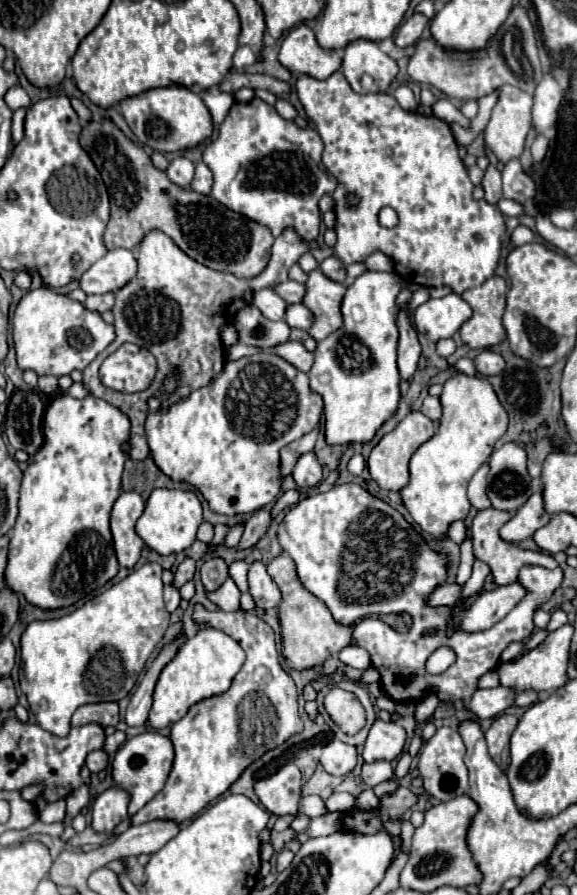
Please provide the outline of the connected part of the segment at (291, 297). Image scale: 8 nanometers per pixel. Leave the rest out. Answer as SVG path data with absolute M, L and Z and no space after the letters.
M287 280L287 282L279 284L279 286L275 286L275 292L279 296L283 296L289 304L295 304L295 302L303 302L303 294L307 294L307 288L301 282Z

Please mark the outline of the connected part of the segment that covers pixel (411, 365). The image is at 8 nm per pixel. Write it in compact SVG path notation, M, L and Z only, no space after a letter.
M419 288L413 292L411 300L405 302L397 310L397 326L399 326L399 346L397 346L397 366L401 380L407 380L415 370L417 370L417 360L421 354L421 346L417 340L417 330L413 328L411 314L417 306L429 300L429 290Z

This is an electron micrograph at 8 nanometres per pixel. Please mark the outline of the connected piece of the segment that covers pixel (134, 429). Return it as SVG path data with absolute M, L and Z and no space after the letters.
M159 230L149 232L143 238L143 242L137 248L137 262L139 262L137 276L115 294L113 326L117 338L113 346L107 350L113 350L115 346L121 346L125 342L149 348L149 352L157 358L157 376L153 378L151 386L143 392L137 394L115 392L103 386L103 382L99 380L99 364L105 358L103 354L97 358L97 364L87 366L83 370L83 382L93 396L111 402L131 420L129 456L133 460L145 460L149 456L149 446L145 446L145 420L149 414L147 400L159 394L159 384L173 366L179 366L185 378L183 384L177 388L177 392L171 396L171 406L187 398L191 392L207 386L207 382L215 378L213 368L217 364L217 350L221 354L225 352L219 336L221 326L231 324L235 320L235 314L239 314L239 310L243 310L251 302L253 290L247 286L247 280L235 278L233 274L215 272L191 260L183 250L179 250L179 246L169 236L165 236Z

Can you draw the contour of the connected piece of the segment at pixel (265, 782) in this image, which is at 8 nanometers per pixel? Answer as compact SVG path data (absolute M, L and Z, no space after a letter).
M285 764L277 774L257 780L255 794L275 816L297 816L301 802L301 772L295 764Z

